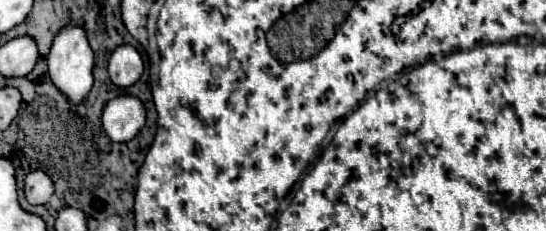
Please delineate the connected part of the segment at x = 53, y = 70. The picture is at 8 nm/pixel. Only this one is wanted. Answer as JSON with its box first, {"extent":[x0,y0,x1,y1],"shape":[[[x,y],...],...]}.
{"extent":[47,26,93,104],"shape":[[[65,26],[53,40],[51,52],[47,56],[49,62],[49,76],[51,82],[57,86],[59,92],[63,92],[71,102],[83,104],[93,88],[93,50],[87,42],[87,36],[77,26]]]}

